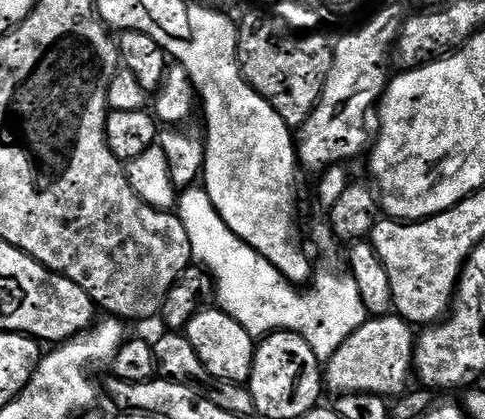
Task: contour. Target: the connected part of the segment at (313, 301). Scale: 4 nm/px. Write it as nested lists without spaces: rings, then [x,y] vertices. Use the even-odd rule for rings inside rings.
[[[193,185],[179,192],[178,214],[190,237],[193,260],[212,274],[215,302],[253,337],[292,331],[305,339],[317,359],[327,361],[338,353],[348,337],[368,322],[370,316],[366,305],[362,305],[358,281],[354,281],[351,273],[324,271],[320,275],[319,272],[307,289],[301,289],[232,232],[218,209],[214,209],[203,186]]]

